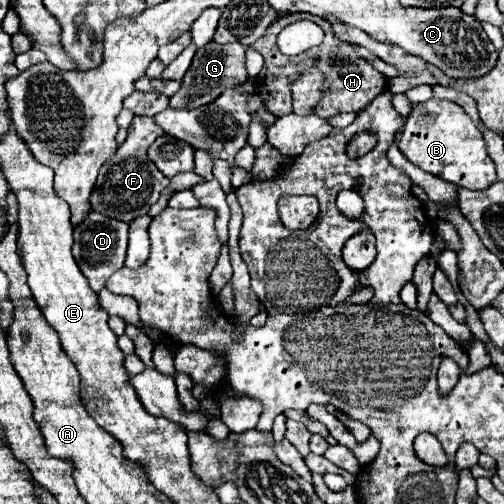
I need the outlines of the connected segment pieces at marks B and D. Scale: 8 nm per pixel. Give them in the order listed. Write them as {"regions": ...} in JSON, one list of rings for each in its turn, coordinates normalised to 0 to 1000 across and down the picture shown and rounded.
{"regions":[[[[857,192],[857,196],[841,200],[841,204],[821,208],[817,224],[806,232],[798,264],[786,272],[786,288],[802,304],[802,312],[810,312],[810,319],[825,323],[825,331],[833,331],[833,335],[841,335],[841,339],[849,339],[857,347],[869,347],[869,351],[877,351],[877,355],[909,367],[909,371],[964,375],[968,367],[976,367],[984,359],[984,327],[964,304],[956,260],[940,248],[933,228],[913,208],[905,208],[897,200]]],[[[179,419],[171,438],[163,438],[163,446],[147,454],[147,494],[143,494],[147,514],[190,581],[210,565],[214,550],[246,526],[250,490],[254,490],[254,446],[222,431],[206,431],[202,423]]]]}

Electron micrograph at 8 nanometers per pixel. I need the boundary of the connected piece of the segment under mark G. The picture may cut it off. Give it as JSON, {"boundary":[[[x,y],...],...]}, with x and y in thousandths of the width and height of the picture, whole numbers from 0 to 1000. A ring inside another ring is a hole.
{"boundary":[[[421,81],[405,89],[405,97],[393,97],[373,145],[361,157],[361,173],[337,192],[337,212],[341,216],[389,216],[389,212],[421,204],[433,188],[444,185],[444,177],[484,165],[492,157],[492,145],[484,133],[484,105],[488,105],[488,93],[476,89],[472,81],[448,85],[448,89],[433,89]]]}

